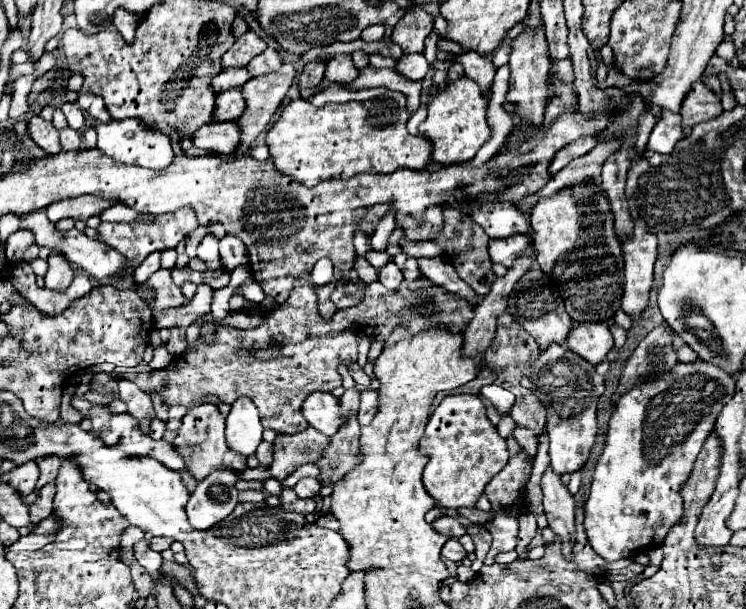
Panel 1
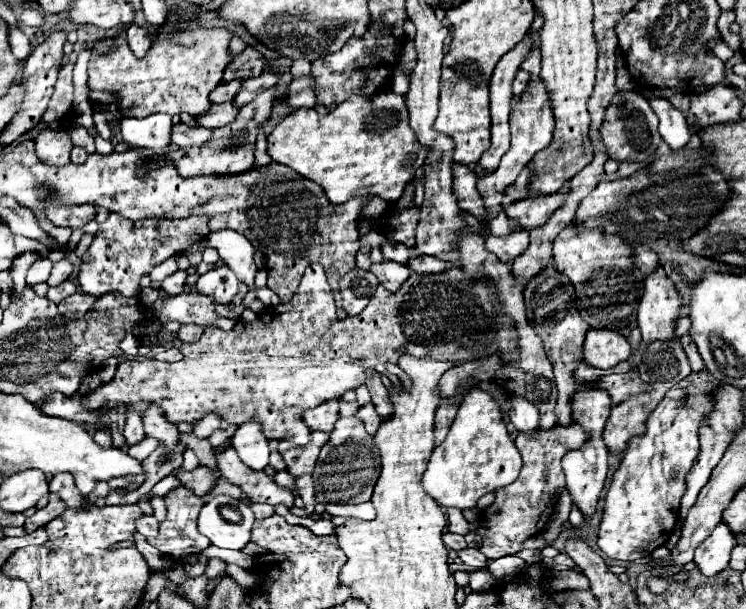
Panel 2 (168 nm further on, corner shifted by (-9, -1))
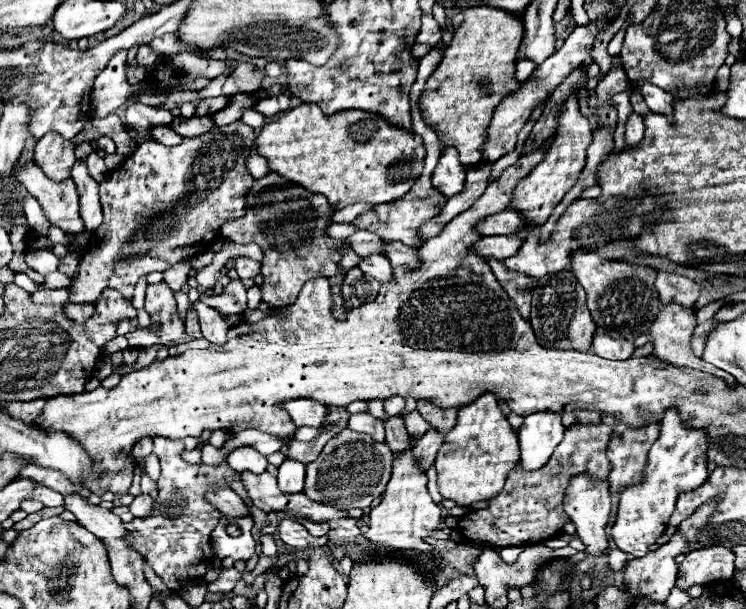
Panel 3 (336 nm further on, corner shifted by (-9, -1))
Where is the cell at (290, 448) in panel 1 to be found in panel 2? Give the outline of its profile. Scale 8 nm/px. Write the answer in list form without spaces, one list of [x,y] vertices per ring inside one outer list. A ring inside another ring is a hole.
[[[313,433],[317,435],[317,439],[311,439],[307,445],[303,447],[291,447],[291,449],[281,449],[281,455],[287,463],[287,471],[291,475],[305,475],[305,473],[313,473],[315,463],[317,463],[317,455],[321,451],[321,447],[327,443],[327,439],[319,439],[325,437],[323,433]]]

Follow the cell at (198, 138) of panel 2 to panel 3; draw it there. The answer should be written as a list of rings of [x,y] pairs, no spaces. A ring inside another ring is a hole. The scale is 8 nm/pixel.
[[[155,127],[155,131],[151,131],[151,137],[163,145],[177,145],[183,141],[183,137],[177,135],[171,127]]]

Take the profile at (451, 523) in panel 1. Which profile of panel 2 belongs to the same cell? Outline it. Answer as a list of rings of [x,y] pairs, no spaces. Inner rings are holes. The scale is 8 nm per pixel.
[[[451,531],[443,533],[443,543],[445,543],[449,549],[453,549],[453,551],[459,551],[459,549],[465,549],[465,547],[467,547],[465,537],[463,537],[463,535],[457,535],[457,533],[451,533]]]

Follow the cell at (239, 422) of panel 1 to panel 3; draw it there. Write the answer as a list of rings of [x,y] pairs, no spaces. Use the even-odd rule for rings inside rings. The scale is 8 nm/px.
[[[241,447],[235,449],[229,457],[227,457],[227,465],[235,471],[235,473],[243,473],[243,471],[251,471],[255,475],[261,475],[267,469],[267,459],[255,451],[253,447]]]

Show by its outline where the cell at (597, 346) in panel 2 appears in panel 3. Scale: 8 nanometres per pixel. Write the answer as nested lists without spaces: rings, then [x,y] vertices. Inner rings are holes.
[[[595,335],[591,349],[593,349],[593,353],[597,353],[599,357],[605,357],[605,359],[629,359],[635,351],[635,345],[627,339],[613,339],[609,335]]]

